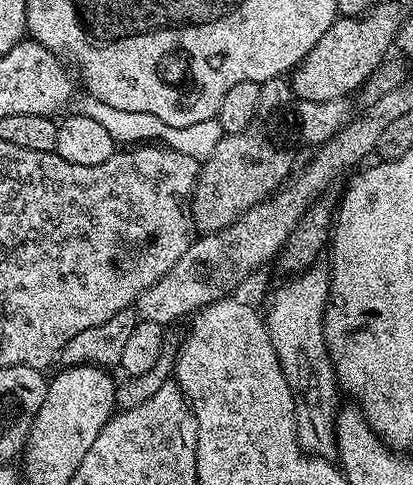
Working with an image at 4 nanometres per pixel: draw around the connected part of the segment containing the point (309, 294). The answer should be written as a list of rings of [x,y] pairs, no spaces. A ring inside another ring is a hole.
[[[310,267],[302,269],[296,275],[290,276],[289,281],[285,281],[273,294],[269,297],[269,310],[264,310],[263,316],[265,324],[269,327],[269,334],[271,335],[271,347],[275,347],[275,355],[279,359],[279,363],[283,367],[283,375],[287,379],[287,383],[293,388],[293,398],[297,401],[297,444],[301,446],[304,452],[310,455],[316,455],[326,459],[332,458],[337,451],[337,410],[339,408],[339,386],[337,384],[337,372],[331,363],[331,355],[327,351],[327,339],[325,338],[325,308],[329,302],[329,279],[331,276],[330,270],[317,269],[318,267]]]

